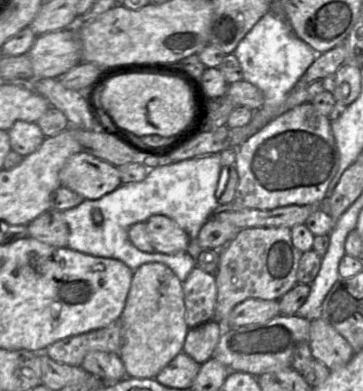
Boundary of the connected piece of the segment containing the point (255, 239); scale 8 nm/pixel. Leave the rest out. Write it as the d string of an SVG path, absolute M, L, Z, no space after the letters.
M251 227L239 231L220 252L214 273L217 299L214 320L225 328L227 318L236 305L247 299L279 300L297 282L302 256L292 243L288 227Z

